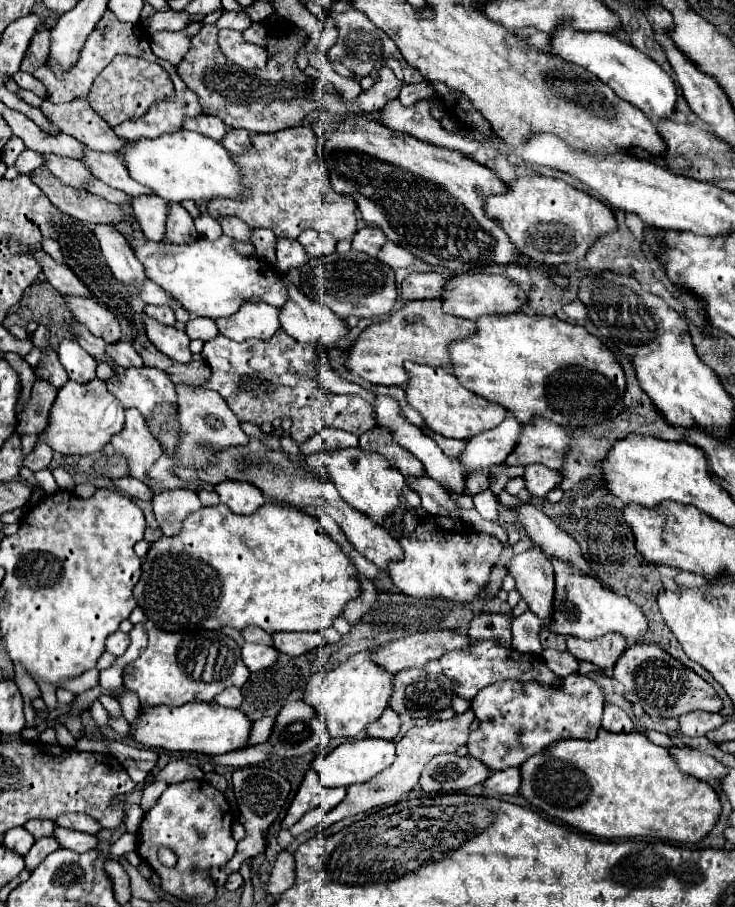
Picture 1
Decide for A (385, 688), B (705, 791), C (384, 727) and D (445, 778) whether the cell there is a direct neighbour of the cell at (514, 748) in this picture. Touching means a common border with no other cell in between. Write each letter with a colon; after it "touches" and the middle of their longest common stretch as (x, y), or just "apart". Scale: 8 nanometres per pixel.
A: apart
B: touches (560, 740)
C: apart
D: touches (480, 761)

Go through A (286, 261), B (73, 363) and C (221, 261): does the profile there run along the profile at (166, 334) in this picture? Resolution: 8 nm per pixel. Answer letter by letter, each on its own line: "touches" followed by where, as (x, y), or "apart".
A: apart
B: apart
C: apart

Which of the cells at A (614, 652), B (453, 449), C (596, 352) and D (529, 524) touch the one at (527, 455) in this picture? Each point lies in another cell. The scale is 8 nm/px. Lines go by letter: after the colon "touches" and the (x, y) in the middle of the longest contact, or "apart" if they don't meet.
A: apart
B: apart
C: touches (545, 418)
D: apart

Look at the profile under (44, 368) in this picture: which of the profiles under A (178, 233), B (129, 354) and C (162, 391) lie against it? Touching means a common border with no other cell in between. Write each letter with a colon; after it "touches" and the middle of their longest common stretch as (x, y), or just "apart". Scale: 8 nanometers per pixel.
A: apart
B: apart
C: apart

